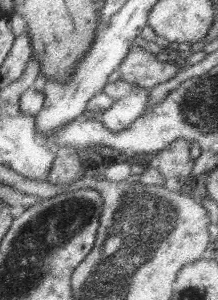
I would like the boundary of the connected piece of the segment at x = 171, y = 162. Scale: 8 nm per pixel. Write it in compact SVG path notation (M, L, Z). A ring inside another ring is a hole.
M176 139L156 153L153 166L162 179L174 177L176 180L183 180L184 177L188 177L194 164L194 160L189 157L189 148L188 141Z

